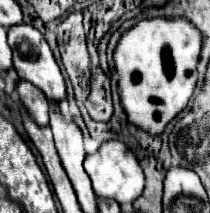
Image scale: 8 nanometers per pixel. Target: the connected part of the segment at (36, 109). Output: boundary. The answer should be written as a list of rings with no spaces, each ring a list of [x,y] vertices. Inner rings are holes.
[[[19,81],[17,95],[19,95],[21,105],[29,113],[29,117],[37,125],[47,127],[47,117],[49,117],[49,101],[47,101],[47,97],[43,97],[43,93],[39,93],[39,89],[35,89],[35,85],[31,85],[29,81]]]

